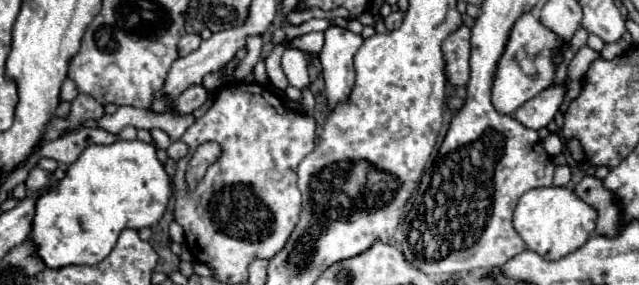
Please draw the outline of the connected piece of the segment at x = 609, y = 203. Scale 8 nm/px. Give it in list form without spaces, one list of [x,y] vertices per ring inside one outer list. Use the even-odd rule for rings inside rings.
[[[584,177],[576,187],[574,195],[588,203],[596,213],[596,233],[598,235],[616,235],[618,233],[618,217],[620,217],[620,205],[616,197],[602,187],[600,179]]]

